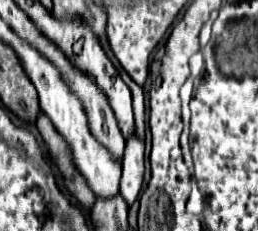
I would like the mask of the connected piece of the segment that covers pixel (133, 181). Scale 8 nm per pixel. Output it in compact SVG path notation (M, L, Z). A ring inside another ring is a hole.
M133 134L131 140L125 146L125 156L123 156L123 176L121 176L121 194L127 206L131 208L133 202L137 200L141 186L143 186L143 176L145 176L145 166L143 166L143 142Z

